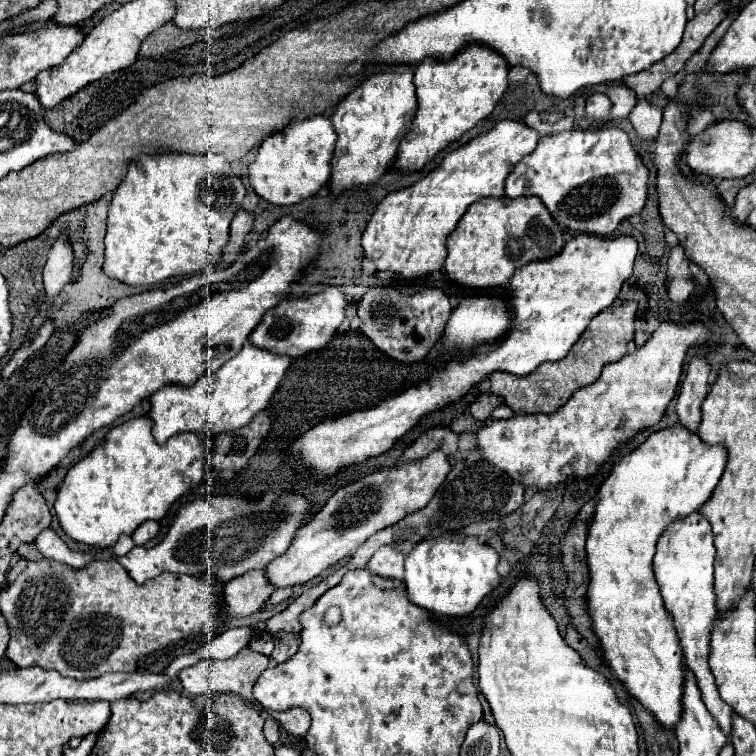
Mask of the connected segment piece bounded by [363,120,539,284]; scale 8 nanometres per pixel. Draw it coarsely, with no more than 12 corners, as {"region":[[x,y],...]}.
{"region":[[501,120],[385,196],[363,258],[415,284],[539,132]]}

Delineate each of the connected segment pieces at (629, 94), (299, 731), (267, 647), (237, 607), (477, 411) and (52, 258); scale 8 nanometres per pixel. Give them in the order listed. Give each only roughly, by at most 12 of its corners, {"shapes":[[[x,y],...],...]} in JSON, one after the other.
{"shapes":[[[623,84],[608,87],[613,102],[607,120],[621,120],[637,104],[637,96]],[[301,708],[279,712],[279,724],[295,736],[305,736],[311,724]],[[269,634],[251,640],[253,650],[271,656],[273,638]],[[265,570],[225,584],[229,616],[251,616],[273,590]],[[491,392],[471,404],[471,416],[485,422],[497,406],[503,404]],[[61,236],[49,252],[43,284],[49,302],[71,280],[73,252]]]}

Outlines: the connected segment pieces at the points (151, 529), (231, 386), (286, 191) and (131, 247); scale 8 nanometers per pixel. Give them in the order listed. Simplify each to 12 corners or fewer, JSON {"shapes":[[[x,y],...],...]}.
{"shapes":[[[141,524],[133,532],[135,546],[143,546],[147,540],[155,538],[159,524]],[[245,342],[151,396],[153,438],[217,436],[267,408],[291,360]],[[313,116],[263,140],[247,176],[269,204],[315,196],[335,128]],[[141,156],[103,272],[153,286],[217,266],[245,186],[225,156]]]}

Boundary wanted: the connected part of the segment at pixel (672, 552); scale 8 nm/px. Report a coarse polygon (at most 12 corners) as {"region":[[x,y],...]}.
{"region":[[701,512],[673,520],[653,570],[685,662],[723,732],[709,672],[715,546]]}

